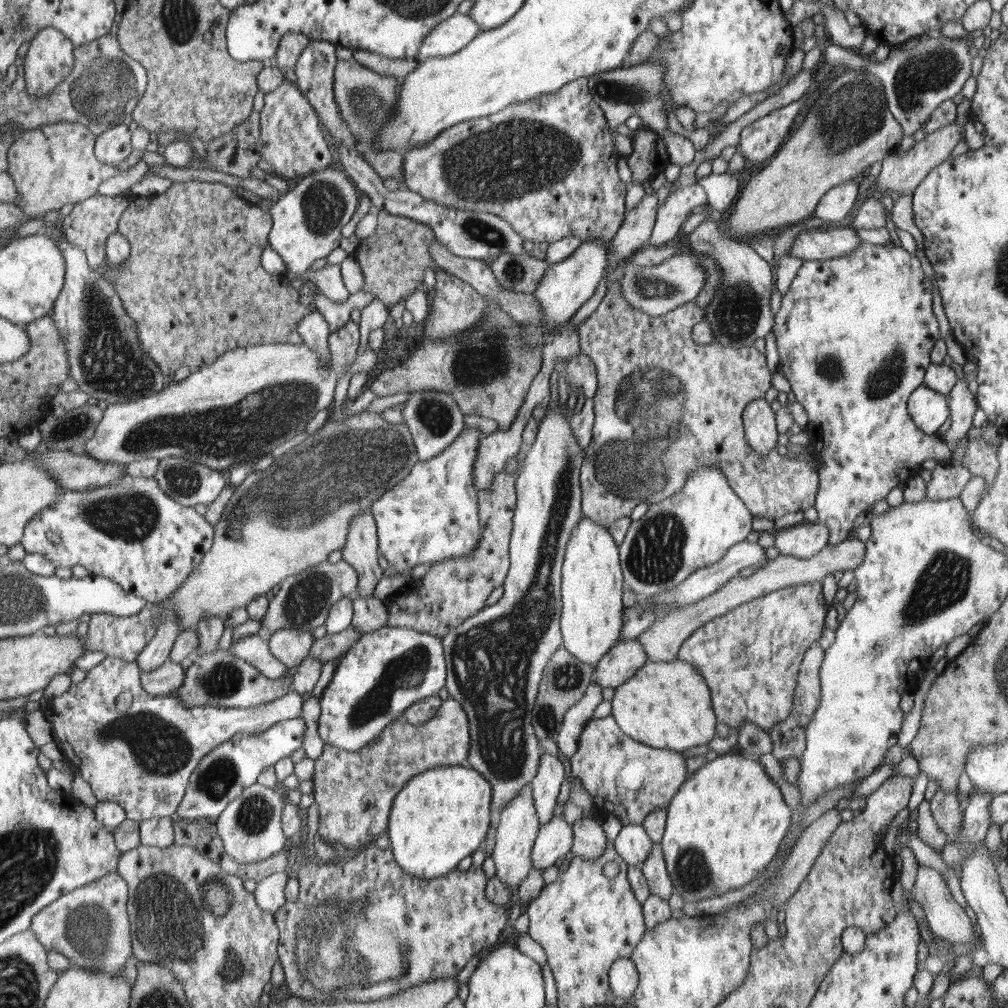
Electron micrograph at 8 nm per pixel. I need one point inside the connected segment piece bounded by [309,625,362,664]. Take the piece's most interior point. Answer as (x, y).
(331, 646)

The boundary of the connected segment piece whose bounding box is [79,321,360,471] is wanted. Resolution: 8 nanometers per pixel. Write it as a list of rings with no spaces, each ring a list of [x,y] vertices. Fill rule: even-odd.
[[[349,321],[346,325],[342,326],[335,332],[331,332],[328,336],[328,349],[330,349],[330,366],[324,364],[318,354],[314,350],[310,350],[306,344],[290,344],[290,343],[270,343],[263,345],[250,345],[250,348],[236,348],[225,352],[220,355],[218,360],[209,365],[202,365],[202,368],[193,369],[192,374],[182,380],[182,382],[172,382],[169,386],[166,386],[164,390],[148,396],[148,398],[142,399],[139,402],[130,402],[124,404],[110,404],[103,408],[104,415],[102,419],[98,421],[96,429],[94,429],[94,435],[90,439],[86,439],[83,444],[83,448],[80,453],[86,454],[88,457],[96,458],[100,462],[112,462],[112,464],[124,464],[128,465],[135,460],[144,460],[145,458],[158,458],[163,459],[166,457],[178,457],[185,458],[196,464],[202,464],[212,468],[212,470],[225,470],[232,464],[252,464],[258,461],[260,456],[266,456],[270,450],[274,450],[277,445],[284,444],[288,440],[292,440],[294,436],[302,434],[306,430],[306,425],[312,418],[314,418],[317,412],[324,408],[328,408],[328,405],[333,404],[333,394],[336,384],[339,379],[349,371],[350,367],[354,365],[354,359],[358,355],[358,347],[360,346],[360,333],[359,325],[353,321]]]

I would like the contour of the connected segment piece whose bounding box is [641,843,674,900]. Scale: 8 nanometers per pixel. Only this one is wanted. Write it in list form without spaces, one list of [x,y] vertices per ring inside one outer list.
[[[654,843],[653,852],[641,870],[650,888],[650,895],[669,900],[674,893],[674,888],[665,866],[661,848],[660,843]]]

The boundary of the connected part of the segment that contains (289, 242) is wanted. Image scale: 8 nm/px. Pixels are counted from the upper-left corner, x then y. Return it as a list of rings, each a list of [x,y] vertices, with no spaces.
[[[339,162],[333,166],[315,171],[310,175],[294,181],[289,191],[282,195],[274,205],[270,205],[270,216],[273,218],[273,226],[269,234],[269,246],[281,257],[287,269],[287,274],[302,280],[308,268],[320,260],[327,258],[332,250],[338,248],[340,242],[340,230],[353,218],[356,210],[356,190],[350,184],[350,180],[344,176],[344,168]]]

